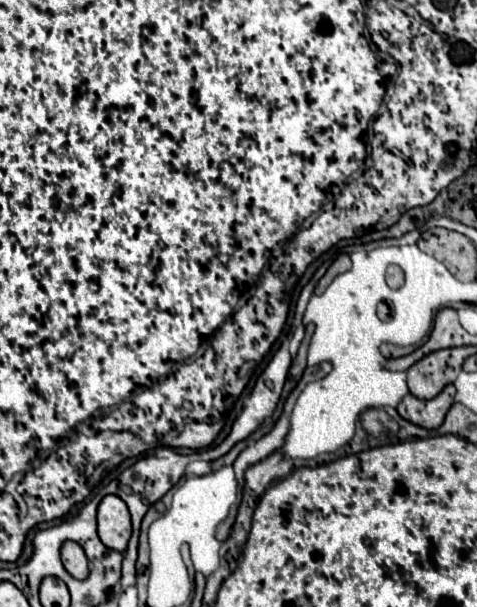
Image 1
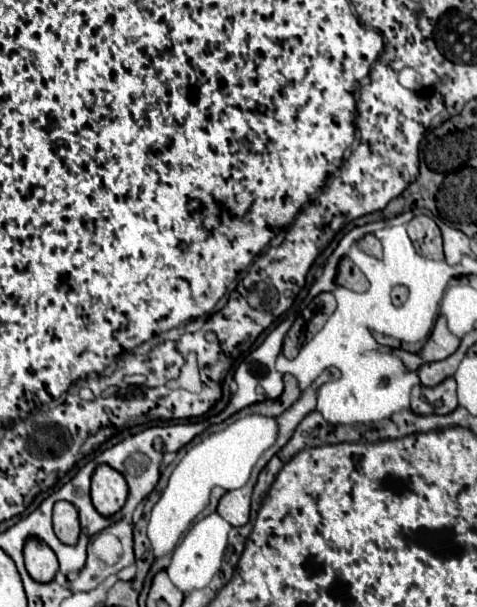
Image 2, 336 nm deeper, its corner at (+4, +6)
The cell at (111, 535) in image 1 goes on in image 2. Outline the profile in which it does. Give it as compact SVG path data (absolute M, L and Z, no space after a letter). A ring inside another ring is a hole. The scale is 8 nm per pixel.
M99 465L91 479L91 499L99 515L115 515L127 499L127 481L109 465Z

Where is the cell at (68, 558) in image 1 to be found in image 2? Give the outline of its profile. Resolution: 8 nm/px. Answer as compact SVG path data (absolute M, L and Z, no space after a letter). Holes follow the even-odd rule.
M59 501L53 507L53 529L55 535L61 543L65 545L75 545L79 539L79 517L77 517L77 509L67 503L67 501Z

